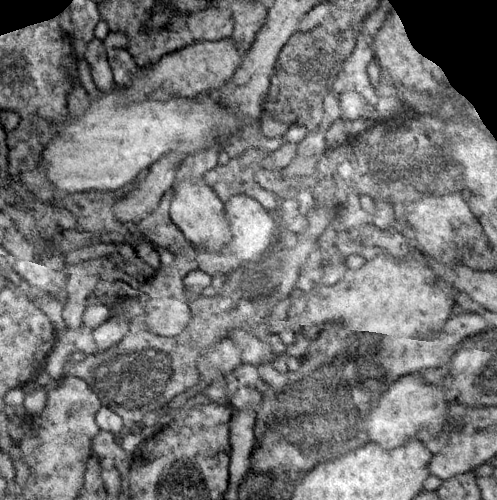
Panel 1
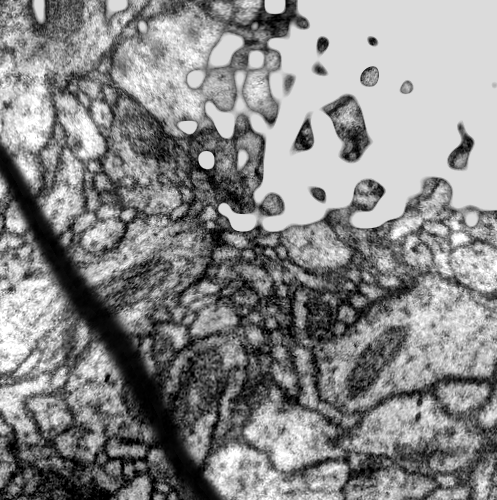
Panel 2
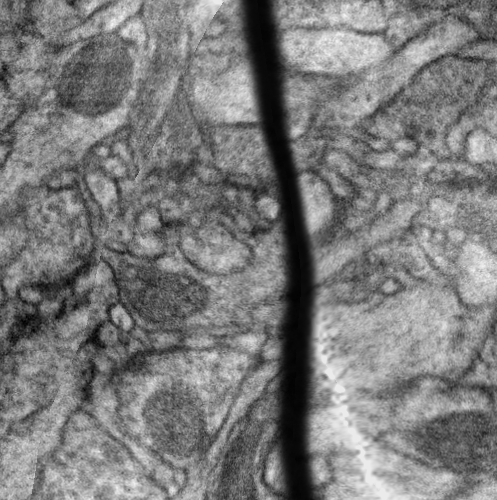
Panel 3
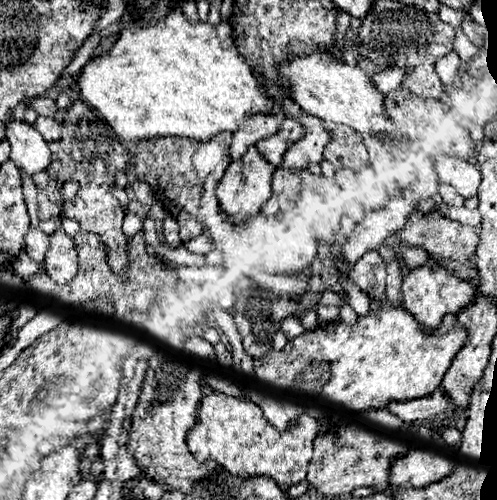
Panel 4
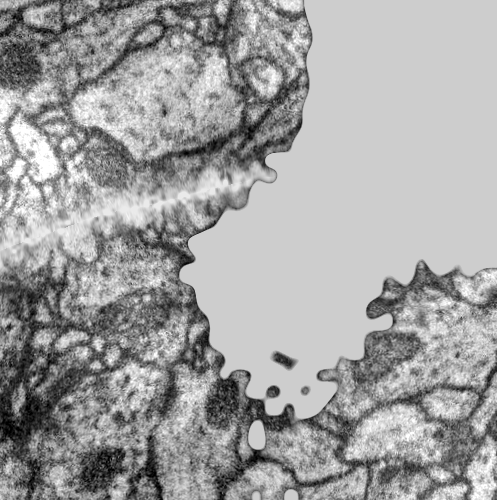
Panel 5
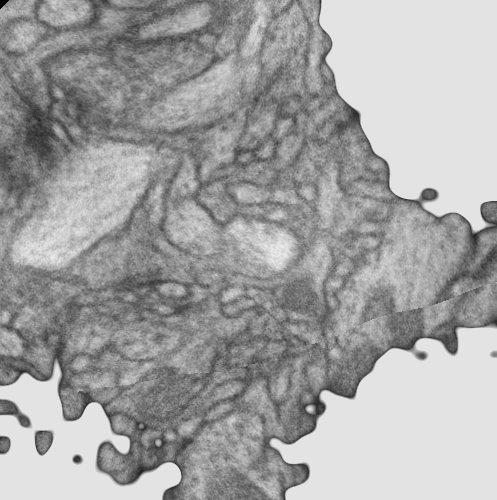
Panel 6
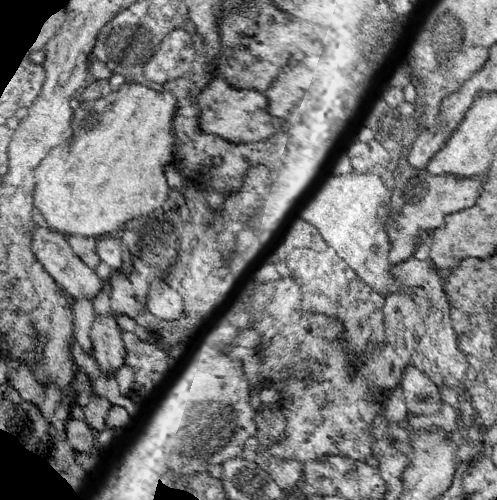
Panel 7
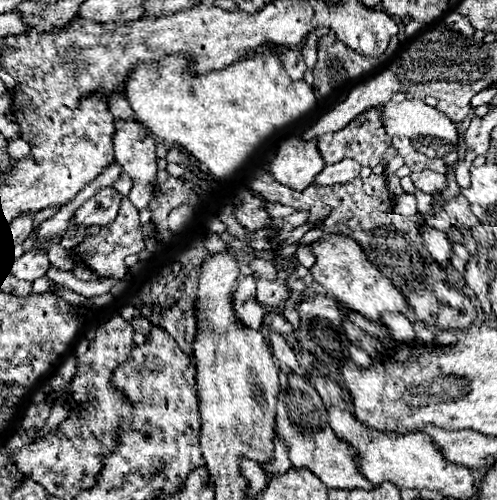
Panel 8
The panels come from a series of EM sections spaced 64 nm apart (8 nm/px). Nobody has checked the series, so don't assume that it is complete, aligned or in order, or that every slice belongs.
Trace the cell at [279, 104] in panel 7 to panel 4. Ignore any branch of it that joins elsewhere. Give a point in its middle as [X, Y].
[309, 149]

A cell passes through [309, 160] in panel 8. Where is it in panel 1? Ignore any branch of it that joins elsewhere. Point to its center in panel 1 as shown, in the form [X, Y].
[200, 215]

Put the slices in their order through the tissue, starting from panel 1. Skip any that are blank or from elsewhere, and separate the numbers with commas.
1, 3, 6, 4, 2, 5, 8, 7

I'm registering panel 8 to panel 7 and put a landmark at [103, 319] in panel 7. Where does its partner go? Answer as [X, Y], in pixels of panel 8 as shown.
[125, 187]

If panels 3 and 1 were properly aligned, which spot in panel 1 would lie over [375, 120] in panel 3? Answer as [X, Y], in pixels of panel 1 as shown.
[263, 121]

